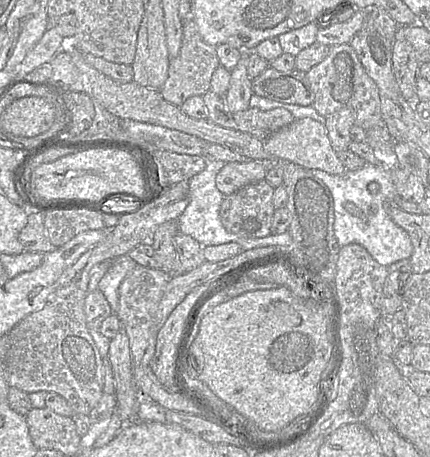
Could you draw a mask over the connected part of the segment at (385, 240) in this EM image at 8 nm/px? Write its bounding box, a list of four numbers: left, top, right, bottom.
[311,162,413,267]

